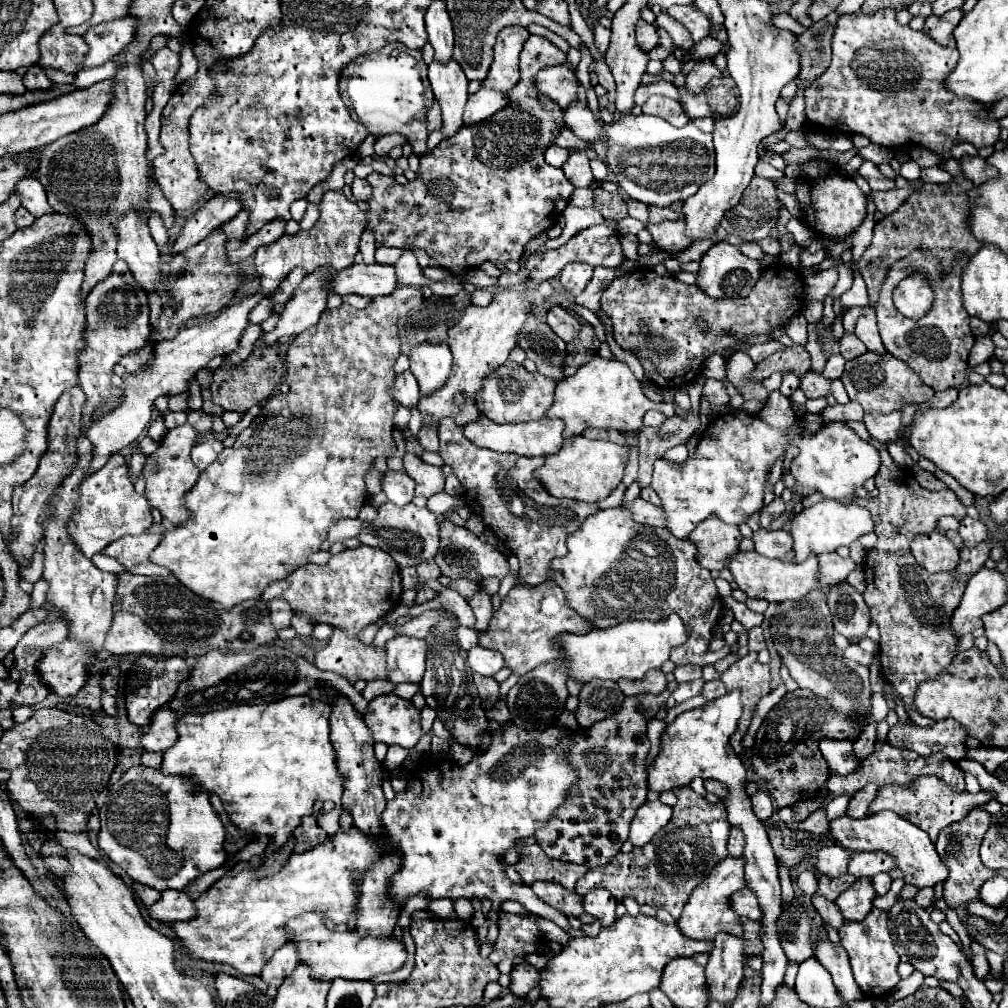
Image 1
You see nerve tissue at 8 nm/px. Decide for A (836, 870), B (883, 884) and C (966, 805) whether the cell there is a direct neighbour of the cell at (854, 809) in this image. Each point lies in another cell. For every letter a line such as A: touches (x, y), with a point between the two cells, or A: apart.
A: apart
B: apart
C: touches (871, 800)

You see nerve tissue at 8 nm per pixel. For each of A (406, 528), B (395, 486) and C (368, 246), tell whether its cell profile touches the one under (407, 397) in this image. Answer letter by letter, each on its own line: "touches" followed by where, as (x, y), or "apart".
A: apart
B: apart
C: apart

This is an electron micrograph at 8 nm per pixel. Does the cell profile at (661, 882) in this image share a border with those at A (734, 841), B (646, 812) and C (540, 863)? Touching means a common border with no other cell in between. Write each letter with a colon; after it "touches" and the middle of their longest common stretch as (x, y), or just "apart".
A: touches (727, 840)
B: touches (658, 831)
C: touches (579, 878)

